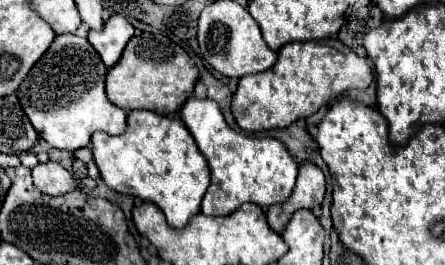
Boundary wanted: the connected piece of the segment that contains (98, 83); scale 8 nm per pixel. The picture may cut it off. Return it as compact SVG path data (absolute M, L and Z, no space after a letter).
M57 35L45 55L33 65L17 89L19 103L41 139L55 149L77 151L89 145L95 131L121 135L127 113L105 95L107 67L87 39L77 35Z

